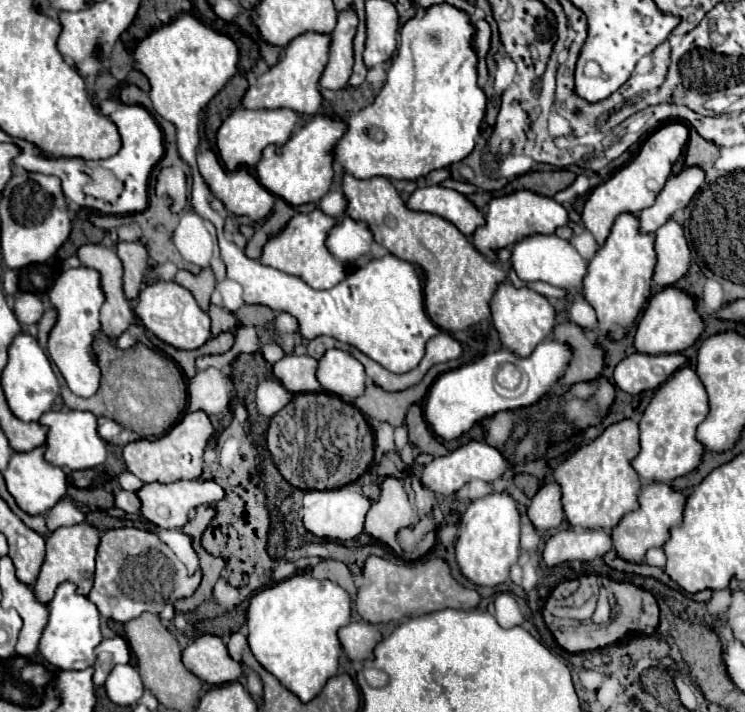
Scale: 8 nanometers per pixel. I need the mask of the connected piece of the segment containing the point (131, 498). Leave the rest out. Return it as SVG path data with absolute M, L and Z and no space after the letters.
M121 493L119 495L119 509L123 509L125 513L139 513L141 509L141 501L135 493Z

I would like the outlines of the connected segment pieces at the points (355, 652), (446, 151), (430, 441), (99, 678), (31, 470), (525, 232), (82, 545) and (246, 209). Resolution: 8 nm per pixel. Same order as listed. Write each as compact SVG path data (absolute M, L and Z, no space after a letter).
M353 621L339 629L339 641L351 661L365 661L373 655L373 647L381 643L381 631L367 621Z
M449 3L427 7L403 23L399 35L399 53L393 57L383 89L369 107L347 115L347 133L335 147L335 159L357 179L383 175L387 179L415 181L433 169L449 167L473 151L481 121L485 117L487 97L477 85L477 51L473 47L477 29L467 11L461 11Z
M419 405L409 407L407 417L405 417L405 425L409 429L409 441L415 443L423 453L429 453L433 457L441 457L441 455L447 453L447 449L435 439L435 435L431 433L429 425L425 423Z
M121 635L103 639L97 647L95 647L95 655L97 661L93 665L95 675L93 675L93 683L95 685L103 685L107 675L111 673L111 669L119 663L129 663L129 645Z
M45 445L35 447L33 451L27 451L27 453L13 453L13 457L9 461L9 467L3 471L9 493L15 497L17 505L29 515L45 513L59 499L63 499L67 495L67 477L63 473L63 469L57 469L57 467L49 465L43 459L43 453L45 453Z
M515 191L503 197L491 199L485 213L485 227L479 227L473 235L473 245L487 255L489 259L495 259L495 249L499 247L511 247L517 241L531 237L531 235L553 235L557 227L569 223L569 213L561 203L557 203L551 197L533 193L533 191Z
M79 523L73 527L59 527L51 537L47 537L47 557L33 585L37 599L47 605L53 599L55 589L63 581L75 583L81 595L89 595L93 587L93 577L95 577L95 555L97 555L99 541L101 541L101 531L89 523Z
M205 149L197 155L197 163L199 163L199 171L201 175L205 177L211 193L221 199L225 203L225 207L235 213L235 215L247 215L253 223L259 223L263 221L269 211L272 210L275 196L273 193L269 193L265 187L261 187L261 183L247 171L247 169L237 169L237 171L225 171L215 155L213 149Z

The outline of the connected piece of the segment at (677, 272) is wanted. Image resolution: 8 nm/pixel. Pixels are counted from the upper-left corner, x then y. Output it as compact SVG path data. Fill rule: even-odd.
M669 219L655 231L655 251L657 265L653 281L659 287L669 287L687 273L691 253L683 235L683 227L675 219Z

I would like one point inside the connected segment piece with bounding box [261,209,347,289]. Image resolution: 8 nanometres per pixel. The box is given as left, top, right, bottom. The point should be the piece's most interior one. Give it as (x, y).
(299, 249)

